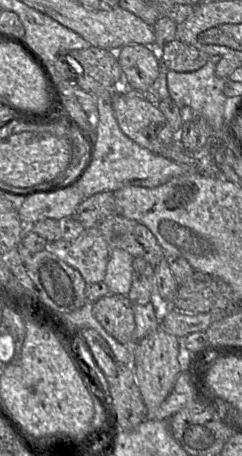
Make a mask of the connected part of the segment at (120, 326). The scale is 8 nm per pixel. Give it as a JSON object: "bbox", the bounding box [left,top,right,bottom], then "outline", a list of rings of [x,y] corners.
{"bbox":[93,293,135,344],"outline":[[[109,293],[93,303],[93,314],[118,342],[133,344],[135,330],[133,303],[127,295]]]}

